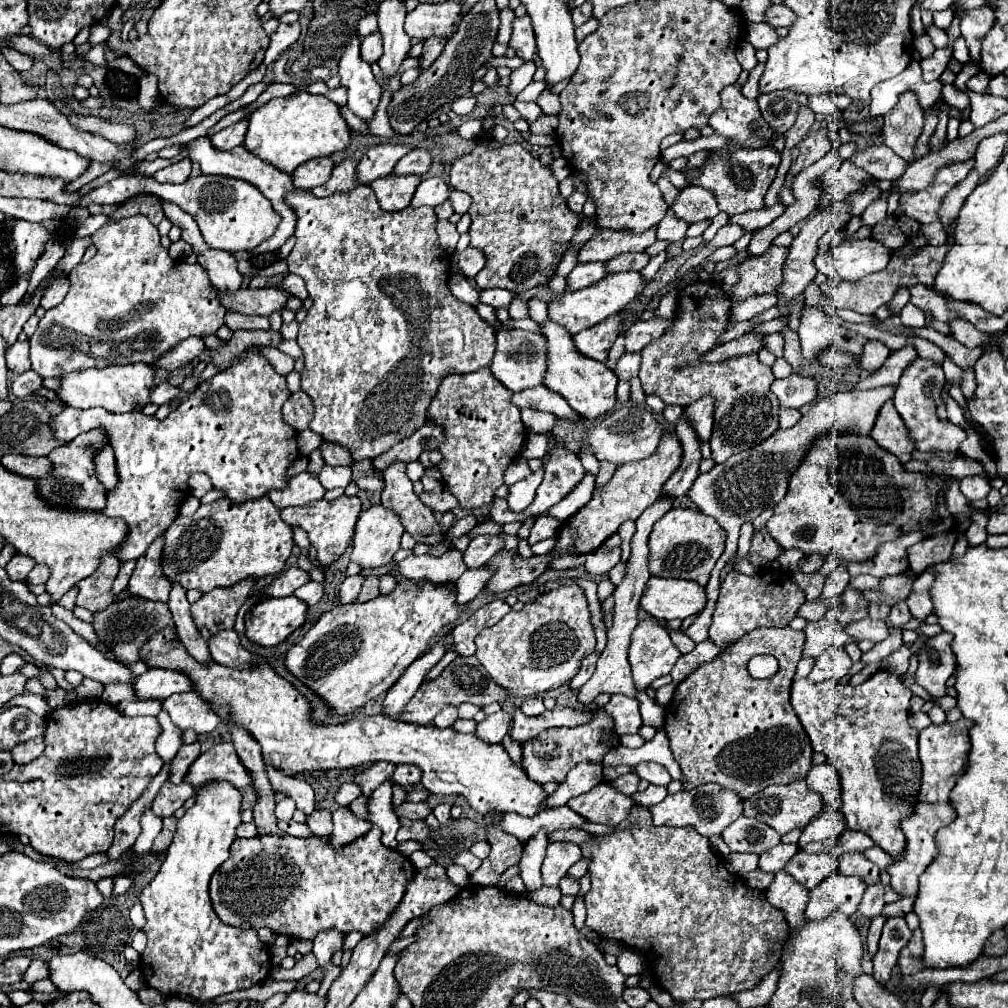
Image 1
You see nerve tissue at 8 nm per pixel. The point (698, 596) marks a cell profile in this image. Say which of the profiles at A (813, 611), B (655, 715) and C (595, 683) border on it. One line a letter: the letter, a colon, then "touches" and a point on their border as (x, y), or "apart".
A: apart
B: apart
C: touches (642, 591)

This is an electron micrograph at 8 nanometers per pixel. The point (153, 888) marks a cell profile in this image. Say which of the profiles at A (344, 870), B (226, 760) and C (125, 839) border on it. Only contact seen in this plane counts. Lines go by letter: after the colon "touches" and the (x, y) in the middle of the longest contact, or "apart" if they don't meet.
A: touches (210, 897)
B: touches (220, 779)
C: apart

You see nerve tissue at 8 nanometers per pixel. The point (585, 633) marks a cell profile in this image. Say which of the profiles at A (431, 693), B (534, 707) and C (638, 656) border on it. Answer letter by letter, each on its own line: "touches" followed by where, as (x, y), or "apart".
A: touches (490, 676)
B: touches (534, 695)
C: apart

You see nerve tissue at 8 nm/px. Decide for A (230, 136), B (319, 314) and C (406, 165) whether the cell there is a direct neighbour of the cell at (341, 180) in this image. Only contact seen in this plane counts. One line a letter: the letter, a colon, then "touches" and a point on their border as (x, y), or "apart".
A: apart
B: touches (332, 193)
C: apart

